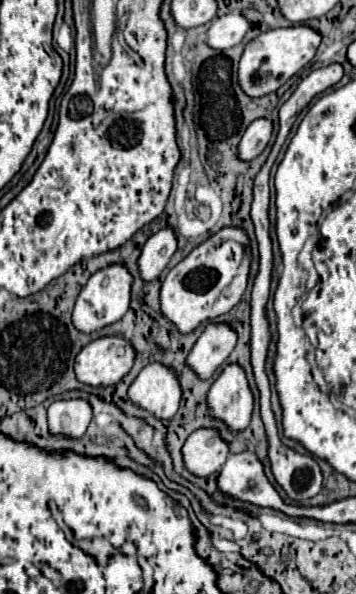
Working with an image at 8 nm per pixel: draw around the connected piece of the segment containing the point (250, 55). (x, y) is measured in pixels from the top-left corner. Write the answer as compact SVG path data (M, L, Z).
M292 25L292 27L270 29L266 33L260 33L256 39L252 39L246 45L238 65L238 79L244 93L250 97L262 97L282 87L292 75L296 75L302 67L306 67L312 61L320 41L322 35L308 25Z

